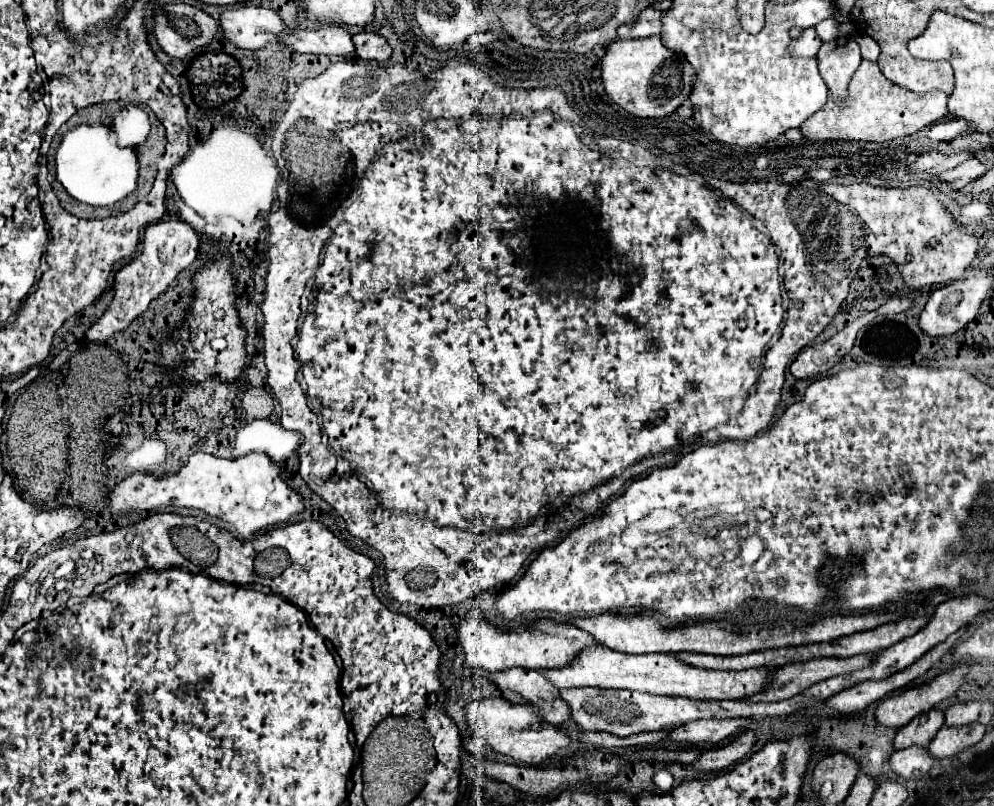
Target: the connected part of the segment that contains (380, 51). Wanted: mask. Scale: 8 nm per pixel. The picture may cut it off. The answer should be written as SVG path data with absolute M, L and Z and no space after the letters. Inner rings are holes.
M357 33L357 35L353 35L353 43L355 43L355 51L361 59L387 61L391 57L389 43L377 33Z

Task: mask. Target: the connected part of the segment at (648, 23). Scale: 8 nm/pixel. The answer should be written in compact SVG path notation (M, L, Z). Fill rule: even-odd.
M647 7L639 19L633 23L631 31L629 31L629 37L631 39L643 39L643 37L651 37L651 35L659 35L661 33L661 17L663 13L659 9L653 9L653 7Z

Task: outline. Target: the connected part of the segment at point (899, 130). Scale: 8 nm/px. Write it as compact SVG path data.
M863 61L859 69L855 71L853 79L849 81L849 93L847 93L849 105L839 109L833 99L829 97L829 103L817 111L813 117L803 123L801 131L805 139L811 141L827 141L827 139L863 139L863 141L875 141L875 143L885 143L893 141L897 137L905 137L911 133L921 131L923 127L949 119L949 109L947 109L947 99L949 95L945 91L929 91L925 95L917 95L913 91L907 91L905 87L897 87L891 83L877 63L873 61Z

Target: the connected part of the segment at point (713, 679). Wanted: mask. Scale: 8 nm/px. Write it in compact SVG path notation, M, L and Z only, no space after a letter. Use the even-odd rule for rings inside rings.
M591 647L591 651L583 651L571 667L563 667L563 671L545 671L547 679L555 683L555 687L601 687L601 689L629 689L641 693L659 693L669 697L689 697L689 699L741 699L743 695L753 695L763 687L763 675L771 675L775 667L763 667L763 671L699 671L697 667L687 667L679 663L673 655L663 653L649 653L649 655L629 655L621 651L613 651L609 647Z

